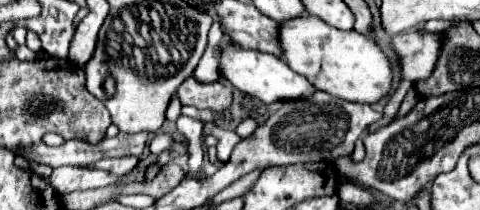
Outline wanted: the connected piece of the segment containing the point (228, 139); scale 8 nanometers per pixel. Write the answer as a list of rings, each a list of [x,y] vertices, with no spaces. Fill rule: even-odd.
[[[208,124],[204,126],[204,134],[216,134],[218,136],[218,162],[224,164],[228,158],[230,158],[230,152],[234,148],[234,144],[238,142],[238,136],[234,132],[228,132],[228,130],[222,130],[222,128],[216,128],[214,124]]]

